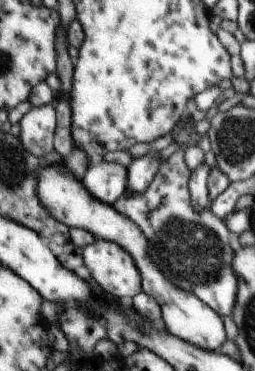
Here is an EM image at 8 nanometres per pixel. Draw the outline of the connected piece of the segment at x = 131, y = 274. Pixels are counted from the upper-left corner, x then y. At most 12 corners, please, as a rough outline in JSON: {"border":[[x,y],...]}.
{"border":[[96,238],[82,262],[101,292],[132,307],[143,291],[132,256]]}

